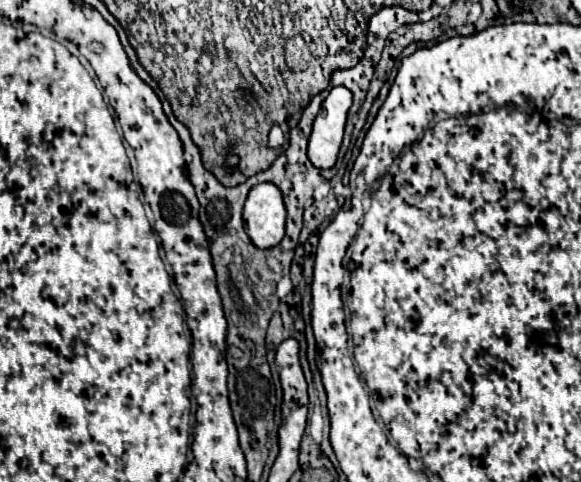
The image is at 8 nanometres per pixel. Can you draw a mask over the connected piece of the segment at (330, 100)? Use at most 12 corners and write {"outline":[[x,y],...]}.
{"outline":[[334,87],[322,103],[308,159],[334,167],[352,93]]}

